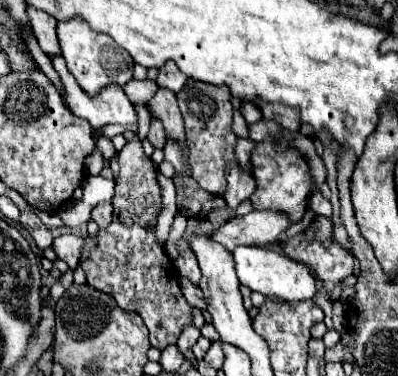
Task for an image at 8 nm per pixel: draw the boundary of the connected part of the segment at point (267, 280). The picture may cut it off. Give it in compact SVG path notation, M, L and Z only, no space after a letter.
M235 247L233 251L235 257L235 267L241 285L249 287L251 291L263 293L265 297L277 297L277 299L287 299L287 301L301 301L301 299L311 299L317 291L315 277L309 267L303 263L297 263L293 259L287 259L285 255L279 255L271 249L263 247Z

